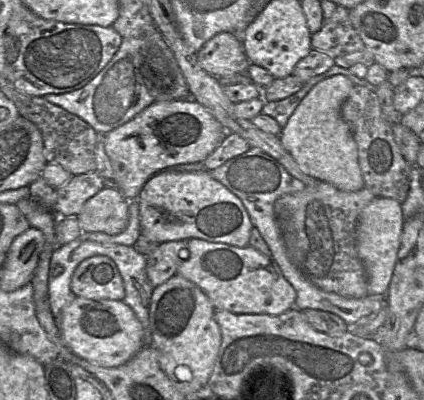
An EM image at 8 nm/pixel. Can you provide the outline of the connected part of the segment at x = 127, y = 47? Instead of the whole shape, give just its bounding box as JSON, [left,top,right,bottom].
[43,38,154,135]

